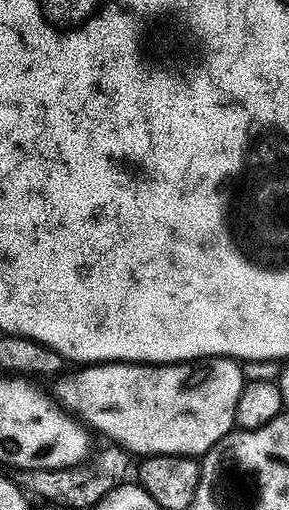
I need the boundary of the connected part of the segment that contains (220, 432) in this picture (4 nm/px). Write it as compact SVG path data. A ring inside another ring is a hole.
M216 358L195 368L190 364L127 364L124 362L111 362L109 364L90 364L74 378L74 391L70 394L69 409L74 411L88 426L91 431L103 434L115 442L115 447L137 456L153 456L156 454L177 454L183 458L197 459L205 456L209 450L220 440L224 440L235 429L236 426L236 404L240 402L242 389L245 388L247 379L242 378L243 367L233 358Z

